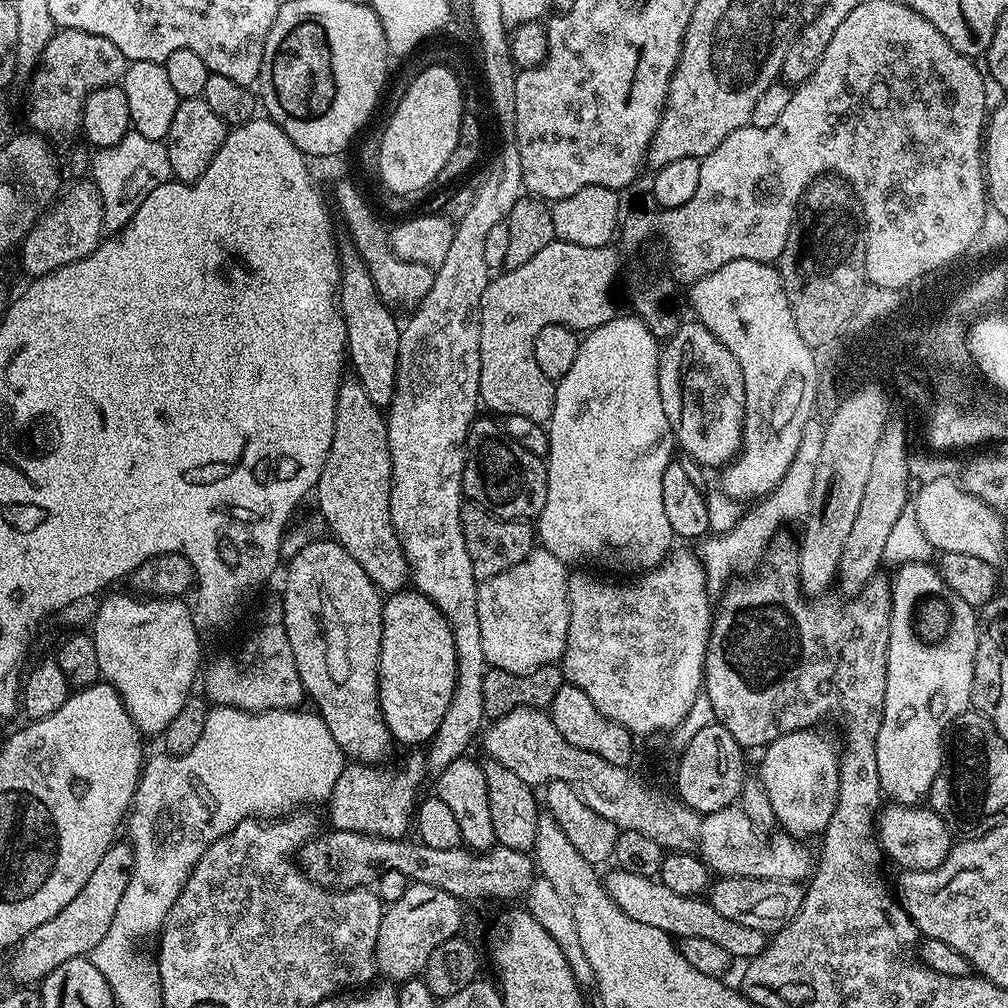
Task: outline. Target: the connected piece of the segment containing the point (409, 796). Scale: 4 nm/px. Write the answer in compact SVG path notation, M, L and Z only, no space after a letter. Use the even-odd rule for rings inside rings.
M423 755L408 756L400 769L388 767L345 763L342 774L338 774L338 782L334 782L332 795L326 801L333 829L391 840L403 840L409 835L414 824L414 805L421 795L420 783L426 777L426 760Z

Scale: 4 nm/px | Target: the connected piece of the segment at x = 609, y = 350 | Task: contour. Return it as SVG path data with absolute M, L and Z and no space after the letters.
M635 314L617 315L616 319L602 326L593 328L581 339L578 358L574 358L574 366L556 384L556 401L552 411L552 419L548 421L548 489L546 490L546 506L538 517L538 540L542 548L554 554L567 566L588 566L584 564L613 564L616 568L625 568L632 574L643 574L656 568L674 548L674 537L670 530L670 522L662 508L662 474L668 464L673 463L674 437L672 427L666 418L666 410L662 410L662 398L658 386L658 366L662 348L658 338L646 326L646 322Z

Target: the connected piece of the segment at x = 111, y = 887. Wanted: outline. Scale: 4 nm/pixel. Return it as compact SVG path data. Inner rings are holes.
M117 842L102 854L102 862L90 874L86 886L78 890L78 894L71 902L58 910L50 922L42 922L35 930L30 930L26 938L22 938L15 945L12 956L12 976L17 985L32 986L45 980L62 962L70 962L75 956L88 956L106 938L106 930L110 930L110 922L114 922L114 914L118 911L118 902L122 902L122 894L130 882L130 874L134 866L132 845L128 842ZM16 952L16 953L15 953Z

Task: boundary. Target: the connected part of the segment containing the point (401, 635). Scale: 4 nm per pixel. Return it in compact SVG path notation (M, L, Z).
M401 590L393 592L384 600L384 609L382 610L382 650L380 651L380 709L384 715L386 726L390 730L393 741L400 744L424 744L431 741L432 735L438 730L442 718L446 714L446 706L450 706L450 698L454 694L456 685L456 647L454 646L454 634L438 606L430 598L426 598L420 592L415 590Z

